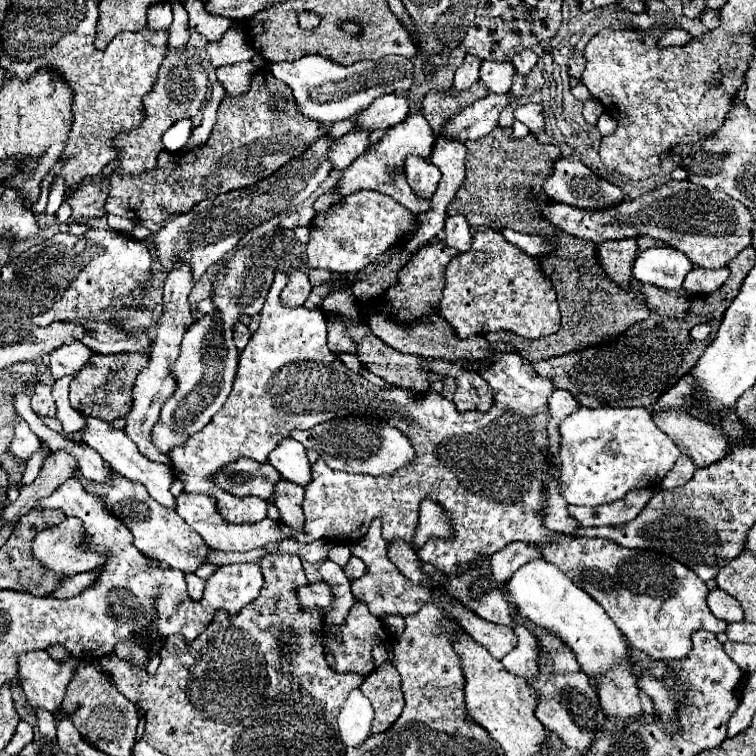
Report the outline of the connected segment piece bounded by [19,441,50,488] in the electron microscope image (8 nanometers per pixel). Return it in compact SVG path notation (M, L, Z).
M41 441L39 450L34 453L28 460L23 474L22 481L19 485L20 488L32 483L39 474L39 471L44 462L44 456L50 453L49 448Z

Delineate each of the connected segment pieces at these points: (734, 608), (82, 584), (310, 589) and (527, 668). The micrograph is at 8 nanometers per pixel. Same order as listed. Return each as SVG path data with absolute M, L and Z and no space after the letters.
M714 588L708 592L708 608L716 618L722 618L726 622L740 622L742 620L742 606L736 598L732 598L728 592Z
M84 572L84 574L76 574L76 576L68 576L64 578L50 596L54 598L72 598L76 594L80 594L84 588L88 588L88 584L92 584L92 580L96 578L96 572Z
M326 582L304 586L298 592L298 596L300 596L302 604L332 604L332 592L328 590Z
M516 626L516 636L518 636L518 646L502 658L502 664L516 676L522 676L522 678L536 676L538 644L532 644L532 634L524 626Z

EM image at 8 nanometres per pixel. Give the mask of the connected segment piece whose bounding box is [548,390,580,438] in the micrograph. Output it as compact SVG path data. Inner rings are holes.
M564 390L552 392L552 396L548 398L548 410L550 410L548 438L554 434L554 426L558 426L558 422L564 420L564 416L568 416L568 412L574 412L576 408L580 408L580 404L576 404L576 400L572 400L572 396L568 396L568 392L564 392Z

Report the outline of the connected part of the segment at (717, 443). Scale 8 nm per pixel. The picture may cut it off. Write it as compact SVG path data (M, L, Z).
M666 408L666 410L658 410L658 412L652 410L652 420L662 432L666 432L674 440L674 444L680 448L680 452L684 456L692 458L696 468L706 468L706 466L722 460L726 454L730 454L732 444L728 442L728 438L714 424L698 420L698 418L690 416L688 412L682 412L678 408Z

